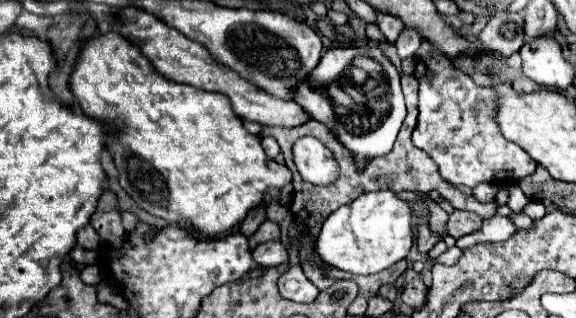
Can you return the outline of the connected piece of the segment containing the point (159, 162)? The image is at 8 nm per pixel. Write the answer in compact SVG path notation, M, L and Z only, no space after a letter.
M114 32L92 36L86 42L78 66L70 76L70 88L84 114L108 124L124 126L122 134L108 142L108 150L120 174L120 186L142 210L170 224L184 222L204 238L222 236L238 226L252 208L262 204L268 188L282 188L292 180L290 170L284 164L270 160L260 146L260 138L242 126L242 120L230 108L228 98L166 80L150 66L138 48L130 46Z

